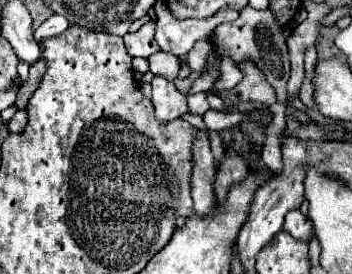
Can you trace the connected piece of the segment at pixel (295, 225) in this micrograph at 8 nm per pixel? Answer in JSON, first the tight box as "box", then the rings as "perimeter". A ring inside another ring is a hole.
{"box":[283,211,313,241],"perimeter":[[[289,211],[285,215],[285,225],[283,225],[283,231],[287,231],[291,237],[299,239],[299,241],[311,241],[313,237],[313,225],[311,221],[301,213],[301,211]]]}

